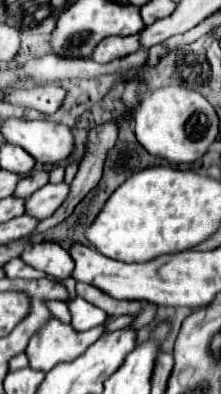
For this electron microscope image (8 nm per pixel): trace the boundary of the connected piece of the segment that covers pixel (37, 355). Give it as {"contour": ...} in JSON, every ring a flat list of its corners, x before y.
{"contour":[[51,318,31,336,27,344,25,354,29,358,29,366,49,372,57,364,81,356,101,334,103,326,89,332,75,332,69,324]]}

